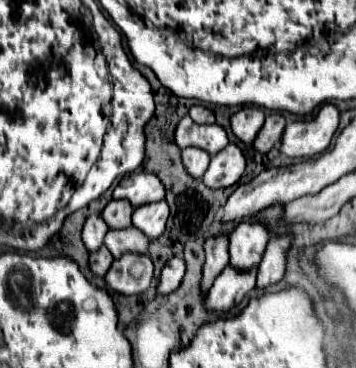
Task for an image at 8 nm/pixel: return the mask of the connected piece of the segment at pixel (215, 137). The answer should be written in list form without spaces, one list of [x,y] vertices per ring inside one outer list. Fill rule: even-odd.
[[[184,115],[180,119],[174,139],[180,149],[192,145],[192,147],[200,147],[200,149],[208,151],[210,155],[218,153],[222,147],[228,145],[228,135],[226,135],[224,127],[220,127],[218,123],[198,125],[190,119],[190,115]]]

